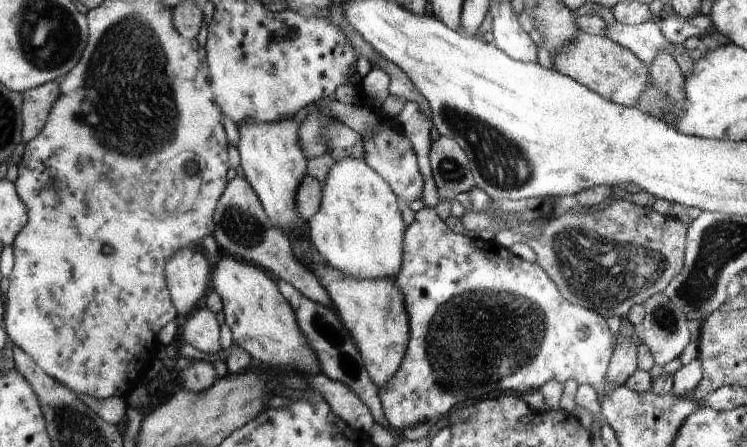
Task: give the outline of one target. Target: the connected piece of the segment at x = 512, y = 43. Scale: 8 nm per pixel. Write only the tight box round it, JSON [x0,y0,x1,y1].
[489,1,536,63]

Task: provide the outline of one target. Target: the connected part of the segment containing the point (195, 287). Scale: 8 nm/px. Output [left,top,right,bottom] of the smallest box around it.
[166,247,210,319]

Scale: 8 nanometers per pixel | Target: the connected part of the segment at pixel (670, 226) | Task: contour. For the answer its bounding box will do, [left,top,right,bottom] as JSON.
[495,197,688,385]

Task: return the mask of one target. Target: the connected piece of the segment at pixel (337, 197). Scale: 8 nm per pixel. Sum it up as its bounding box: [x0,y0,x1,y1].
[306,156,404,279]

